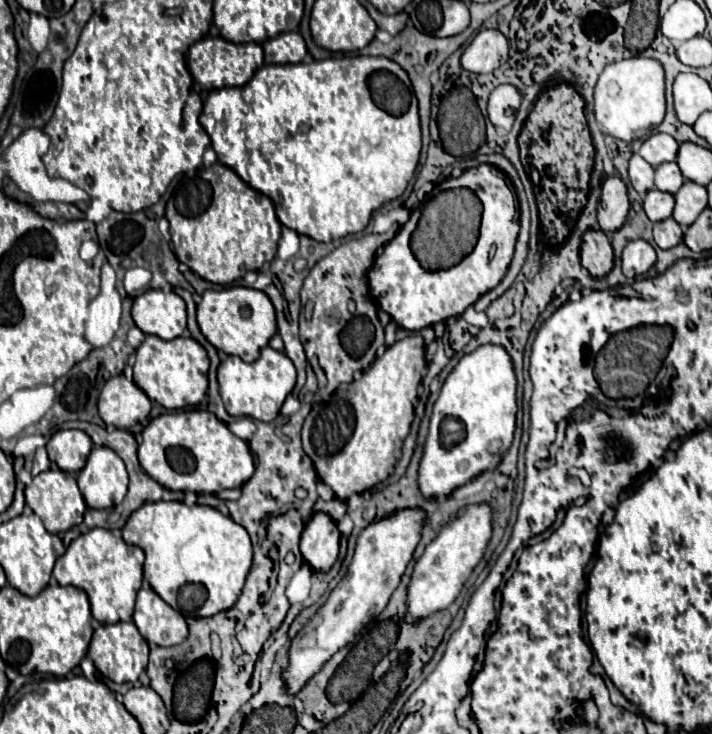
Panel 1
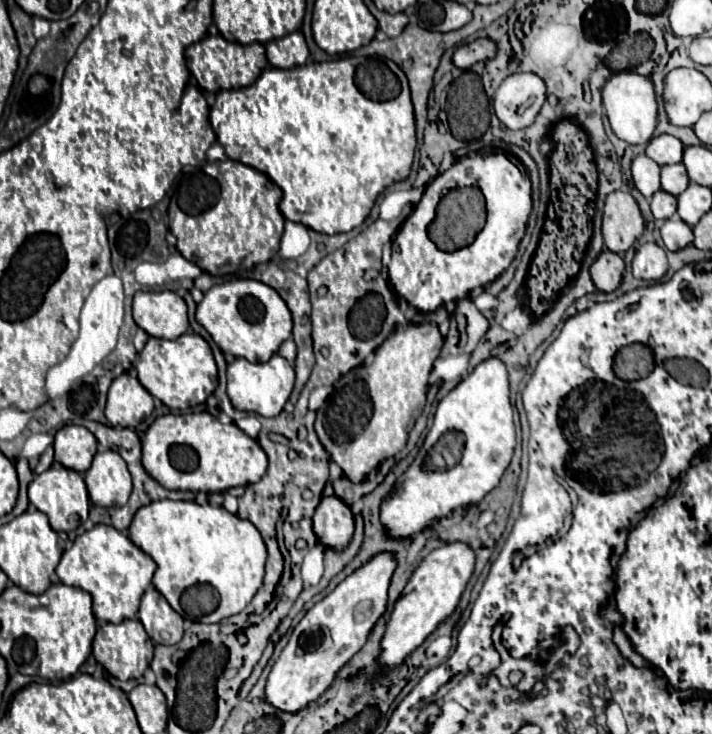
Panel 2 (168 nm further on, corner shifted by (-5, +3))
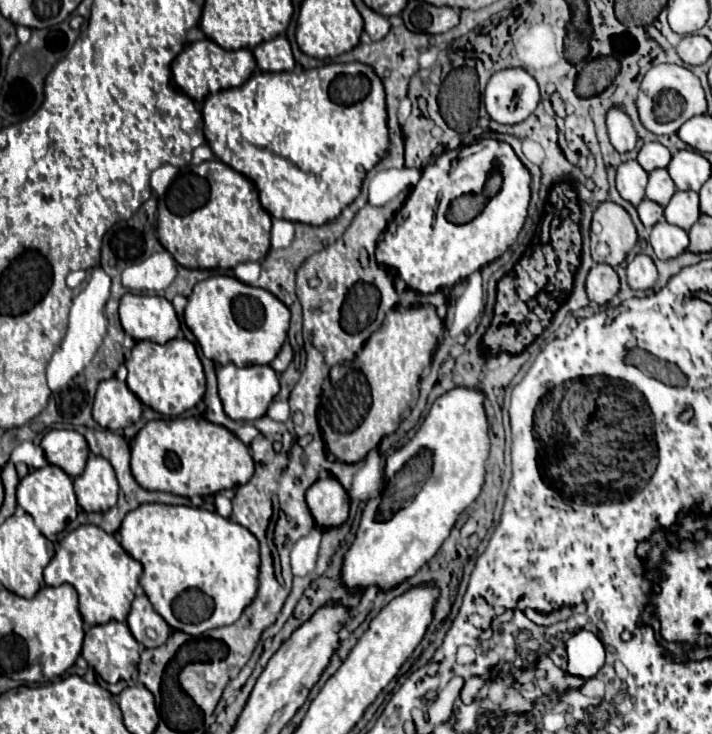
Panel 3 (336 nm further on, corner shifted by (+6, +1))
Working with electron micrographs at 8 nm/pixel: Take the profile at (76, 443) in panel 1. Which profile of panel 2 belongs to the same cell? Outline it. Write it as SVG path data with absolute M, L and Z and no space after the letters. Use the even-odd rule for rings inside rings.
M65 425L55 433L55 461L67 469L85 473L97 451L97 439L81 425Z

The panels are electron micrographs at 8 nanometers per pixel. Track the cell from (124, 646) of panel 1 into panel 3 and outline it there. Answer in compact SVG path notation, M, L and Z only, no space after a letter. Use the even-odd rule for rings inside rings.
M110 621L106 625L96 625L92 627L82 645L82 657L88 661L90 667L106 681L106 683L116 683L116 681L131 680L137 670L140 661L140 644L130 633L126 623L120 621Z

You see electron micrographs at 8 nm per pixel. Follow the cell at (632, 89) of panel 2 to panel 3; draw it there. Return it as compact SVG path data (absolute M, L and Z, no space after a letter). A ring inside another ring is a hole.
M610 109L606 125L608 125L610 141L618 153L626 153L636 147L636 131L626 113L622 113L618 109Z

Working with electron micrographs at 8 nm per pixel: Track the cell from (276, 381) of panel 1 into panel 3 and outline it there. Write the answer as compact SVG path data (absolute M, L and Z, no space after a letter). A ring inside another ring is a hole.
M224 365L218 367L218 393L224 405L224 411L234 421L254 421L260 419L270 401L276 397L280 385L278 375L270 365L250 365L250 367L236 367L236 365Z

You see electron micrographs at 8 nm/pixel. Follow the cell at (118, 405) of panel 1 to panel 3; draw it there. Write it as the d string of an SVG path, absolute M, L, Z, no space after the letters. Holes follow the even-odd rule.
M112 377L98 385L92 417L104 429L110 429L110 431L124 429L136 423L140 415L142 415L142 403L128 389L126 383Z

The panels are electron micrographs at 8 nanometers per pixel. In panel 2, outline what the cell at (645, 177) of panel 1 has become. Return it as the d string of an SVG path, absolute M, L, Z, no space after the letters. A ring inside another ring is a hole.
M639 153L635 159L633 159L633 181L635 181L635 187L643 193L643 197L649 201L651 195L655 191L661 189L659 185L659 165L649 159L645 153Z

